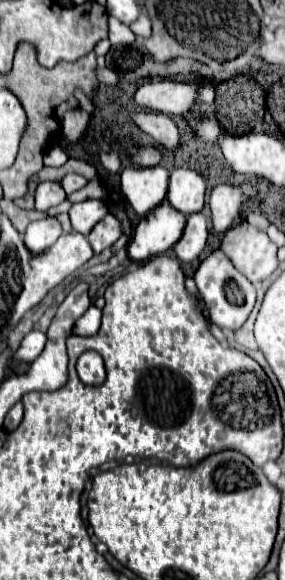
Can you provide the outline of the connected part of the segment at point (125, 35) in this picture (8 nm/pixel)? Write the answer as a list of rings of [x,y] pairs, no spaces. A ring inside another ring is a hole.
[[[108,17],[108,39],[112,45],[130,45],[134,41],[134,33],[116,17]]]

